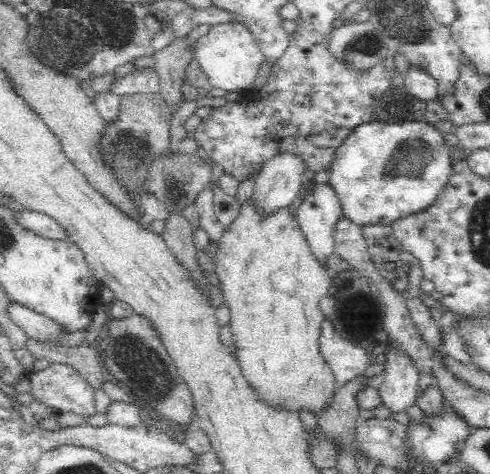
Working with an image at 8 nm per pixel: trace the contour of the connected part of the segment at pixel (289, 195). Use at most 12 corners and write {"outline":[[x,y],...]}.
{"outline":[[292,152],[267,161],[250,205],[261,215],[288,208],[299,193],[305,160]]}

